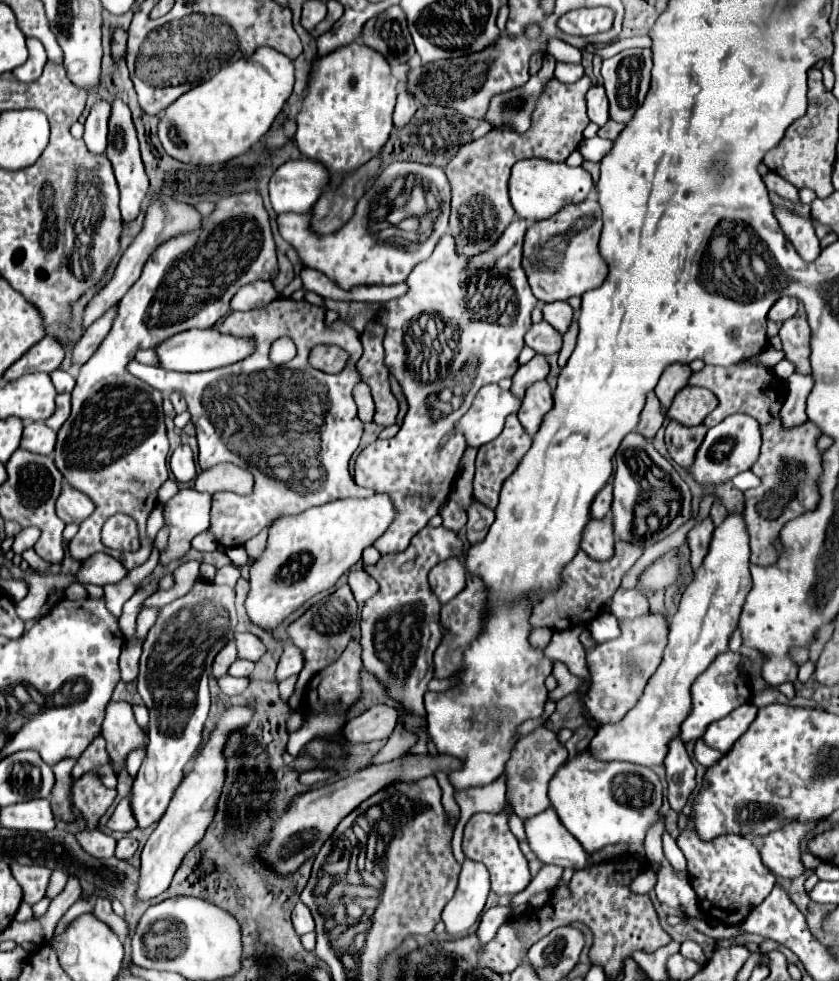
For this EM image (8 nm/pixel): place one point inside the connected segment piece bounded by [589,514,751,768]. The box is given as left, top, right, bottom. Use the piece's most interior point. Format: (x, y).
(709, 611)

